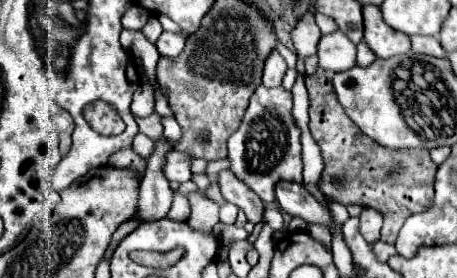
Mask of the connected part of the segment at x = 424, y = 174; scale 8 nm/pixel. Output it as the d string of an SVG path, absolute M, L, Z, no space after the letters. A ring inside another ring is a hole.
M317 68L315 74L305 78L305 86L309 90L309 114L311 114L311 136L315 138L315 142L319 144L321 152L323 152L323 160L325 160L325 170L321 174L319 180L319 190L325 194L325 198L335 198L341 204L359 204L359 206L371 206L377 212L383 214L385 224L383 224L383 236L381 240L387 244L395 242L395 236L399 234L399 228L403 226L403 220L411 214L419 214L425 212L431 206L433 200L433 180L435 180L435 172L437 172L437 164L431 160L429 150L425 148L407 148L407 150L391 150L391 148L383 148L379 144L375 144L373 140L367 140L367 136L363 136L363 132L359 132L359 128L355 128L355 124L351 124L351 118L343 112L341 104L335 100L335 90L331 88L331 76L329 72L325 72L323 68ZM335 176L343 176L345 186L337 188L333 184Z

